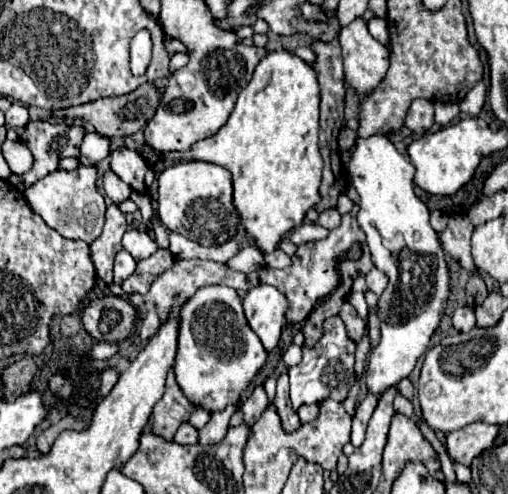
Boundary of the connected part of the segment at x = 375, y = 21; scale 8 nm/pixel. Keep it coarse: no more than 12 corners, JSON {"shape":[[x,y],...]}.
{"shape":[[383,18],[367,20],[371,36],[389,46],[387,22]]}

